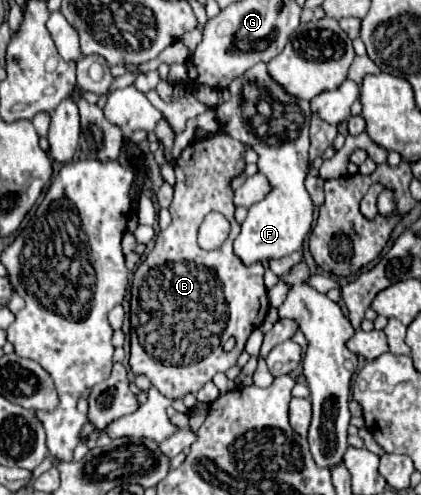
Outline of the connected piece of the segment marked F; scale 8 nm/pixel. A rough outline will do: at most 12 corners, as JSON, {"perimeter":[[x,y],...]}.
{"perimeter":[[264,63],[216,107],[258,153],[272,191],[234,239],[244,265],[298,251],[314,205],[304,189],[310,103]]}

